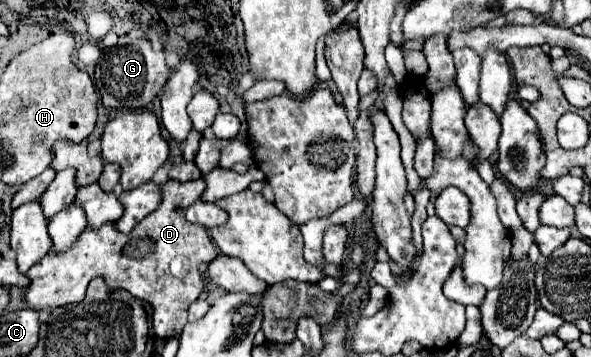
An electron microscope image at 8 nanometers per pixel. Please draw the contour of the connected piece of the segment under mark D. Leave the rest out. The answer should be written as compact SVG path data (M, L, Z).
M203 178L189 180L189 182L177 182L177 180L165 182L161 186L161 192L163 192L161 206L155 212L151 212L145 220L141 220L129 234L121 234L113 222L107 222L105 226L101 226L97 230L89 230L89 226L87 226L81 232L81 236L77 238L77 242L73 242L73 246L69 250L65 250L65 254L57 254L55 250L51 250L35 266L29 268L27 278L31 280L31 284L25 294L27 304L31 308L41 308L41 306L57 308L57 306L81 302L85 298L87 284L93 278L101 276L101 278L105 278L109 288L113 288L113 290L123 288L123 290L131 292L135 298L147 300L153 306L153 330L155 330L157 338L161 338L161 340L163 338L179 338L183 326L187 324L187 308L191 302L195 302L199 298L199 294L203 292L203 286L205 286L203 276L199 272L199 264L209 262L217 256L217 250L209 238L209 230L185 220L187 206L191 202L199 200L203 190L205 190Z

